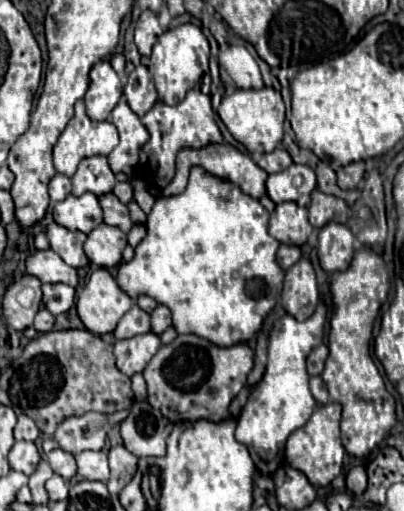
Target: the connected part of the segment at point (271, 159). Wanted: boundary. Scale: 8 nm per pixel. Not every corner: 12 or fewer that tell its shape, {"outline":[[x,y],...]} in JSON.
{"outline":[[282,146],[274,152],[254,156],[268,174],[282,172],[292,164]]}

